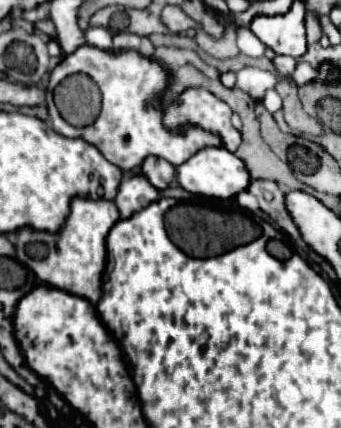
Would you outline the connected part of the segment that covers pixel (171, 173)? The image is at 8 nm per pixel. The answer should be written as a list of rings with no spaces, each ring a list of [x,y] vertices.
[[[147,157],[141,163],[141,173],[157,189],[167,189],[169,183],[175,179],[175,167],[169,161],[163,161],[159,157]]]

